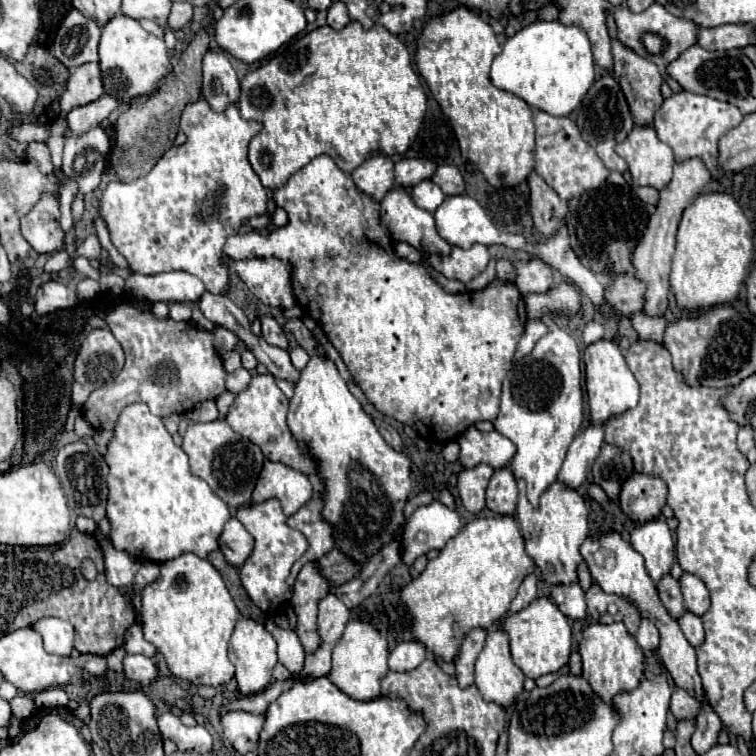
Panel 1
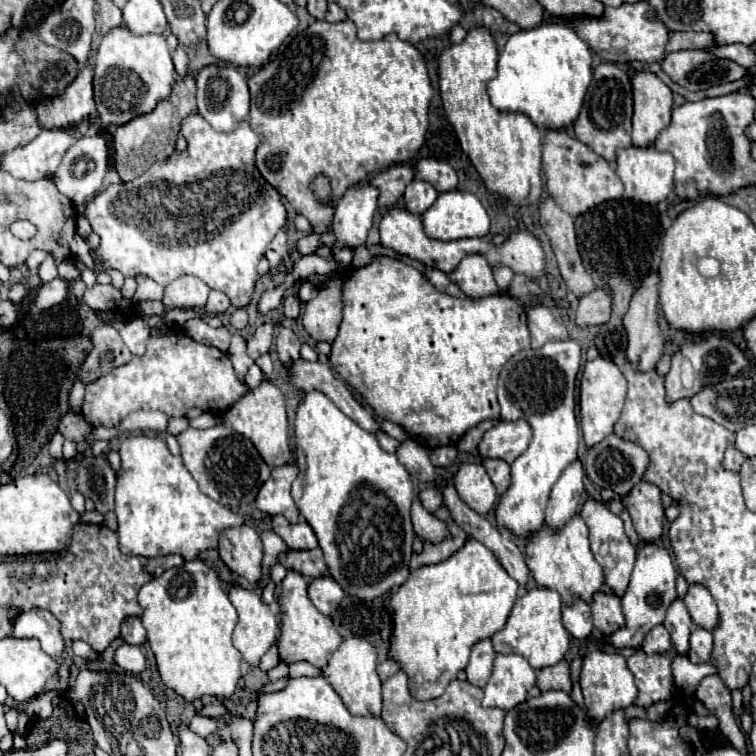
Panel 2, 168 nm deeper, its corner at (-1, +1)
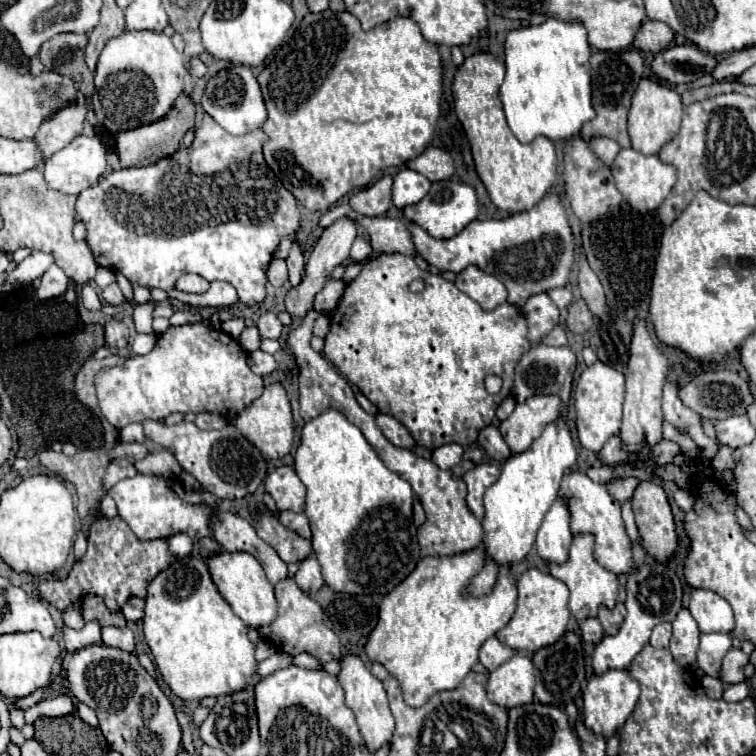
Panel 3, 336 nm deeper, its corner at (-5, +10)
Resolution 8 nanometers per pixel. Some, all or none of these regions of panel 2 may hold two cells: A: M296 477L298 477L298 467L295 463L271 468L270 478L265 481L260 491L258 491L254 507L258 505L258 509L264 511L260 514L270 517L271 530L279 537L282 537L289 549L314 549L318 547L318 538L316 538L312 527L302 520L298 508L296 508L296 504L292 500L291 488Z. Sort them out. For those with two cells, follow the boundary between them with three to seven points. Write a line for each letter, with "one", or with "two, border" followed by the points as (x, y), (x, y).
A: two, border (270, 517), (275, 514), (281, 514), (290, 523), (301, 521)

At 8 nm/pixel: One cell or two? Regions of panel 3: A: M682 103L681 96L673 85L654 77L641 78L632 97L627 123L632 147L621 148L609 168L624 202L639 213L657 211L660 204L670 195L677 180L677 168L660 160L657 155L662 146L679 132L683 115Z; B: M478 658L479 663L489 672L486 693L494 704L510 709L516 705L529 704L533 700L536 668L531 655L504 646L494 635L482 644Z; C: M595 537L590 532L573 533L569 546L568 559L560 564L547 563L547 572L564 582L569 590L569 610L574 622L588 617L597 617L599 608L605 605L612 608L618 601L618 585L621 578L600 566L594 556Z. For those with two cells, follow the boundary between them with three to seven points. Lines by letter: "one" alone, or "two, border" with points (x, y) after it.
A: two, border (631, 147), (644, 154), (656, 155)
B: two, border (515, 651), (502, 663), (489, 673)
C: one

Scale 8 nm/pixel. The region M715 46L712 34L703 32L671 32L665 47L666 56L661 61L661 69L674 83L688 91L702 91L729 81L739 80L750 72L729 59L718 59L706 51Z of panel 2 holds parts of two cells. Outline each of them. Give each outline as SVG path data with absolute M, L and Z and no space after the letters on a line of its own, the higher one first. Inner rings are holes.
M671 32L665 47L666 54L680 50L706 50L715 46L712 34L703 32Z
M680 50L666 54L661 69L674 83L688 91L702 91L750 72L729 59L718 59L706 50Z

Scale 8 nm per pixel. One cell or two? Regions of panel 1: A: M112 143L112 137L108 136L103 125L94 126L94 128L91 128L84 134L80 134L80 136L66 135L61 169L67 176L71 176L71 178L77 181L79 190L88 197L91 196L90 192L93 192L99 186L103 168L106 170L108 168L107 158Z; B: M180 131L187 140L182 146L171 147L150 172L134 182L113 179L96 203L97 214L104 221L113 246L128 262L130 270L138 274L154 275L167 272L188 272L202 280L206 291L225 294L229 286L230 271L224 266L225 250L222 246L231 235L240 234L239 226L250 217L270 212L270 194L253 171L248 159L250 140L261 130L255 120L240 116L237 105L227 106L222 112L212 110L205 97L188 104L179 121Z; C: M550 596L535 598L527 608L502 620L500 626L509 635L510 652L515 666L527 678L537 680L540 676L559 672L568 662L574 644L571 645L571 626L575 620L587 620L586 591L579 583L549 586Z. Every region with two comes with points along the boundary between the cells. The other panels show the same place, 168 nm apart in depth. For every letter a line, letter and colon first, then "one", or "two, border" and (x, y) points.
A: one
B: one
C: two, border (550, 596), (556, 606), (573, 622)

